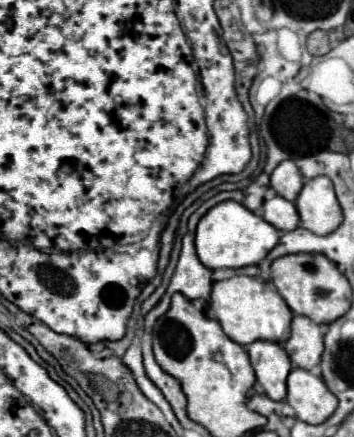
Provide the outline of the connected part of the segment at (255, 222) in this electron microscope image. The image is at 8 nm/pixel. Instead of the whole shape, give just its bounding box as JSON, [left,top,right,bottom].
[196,200,280,268]

